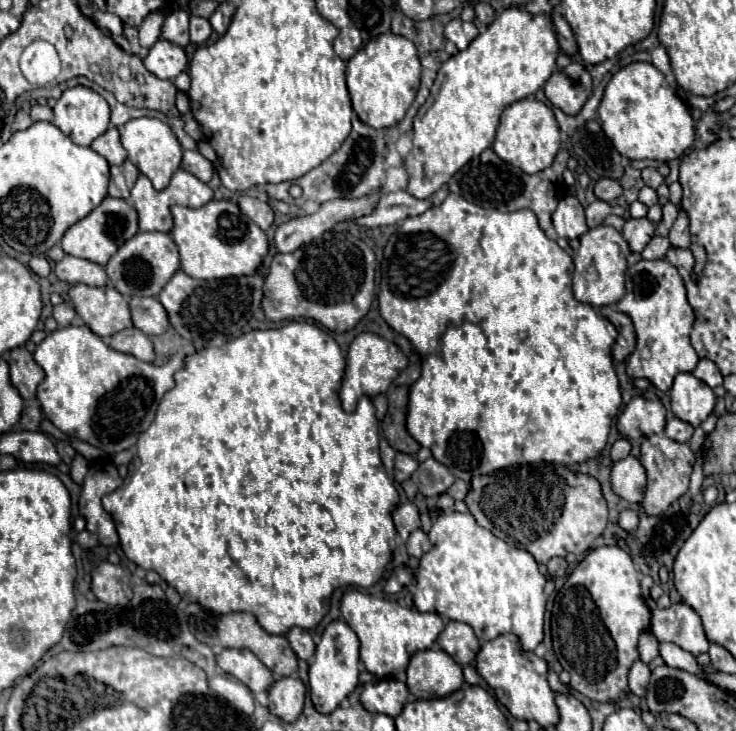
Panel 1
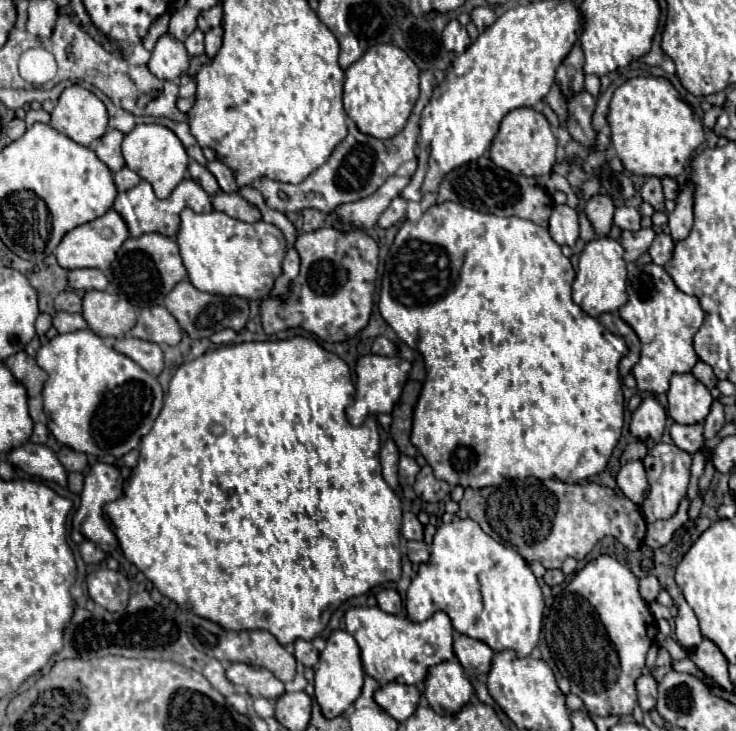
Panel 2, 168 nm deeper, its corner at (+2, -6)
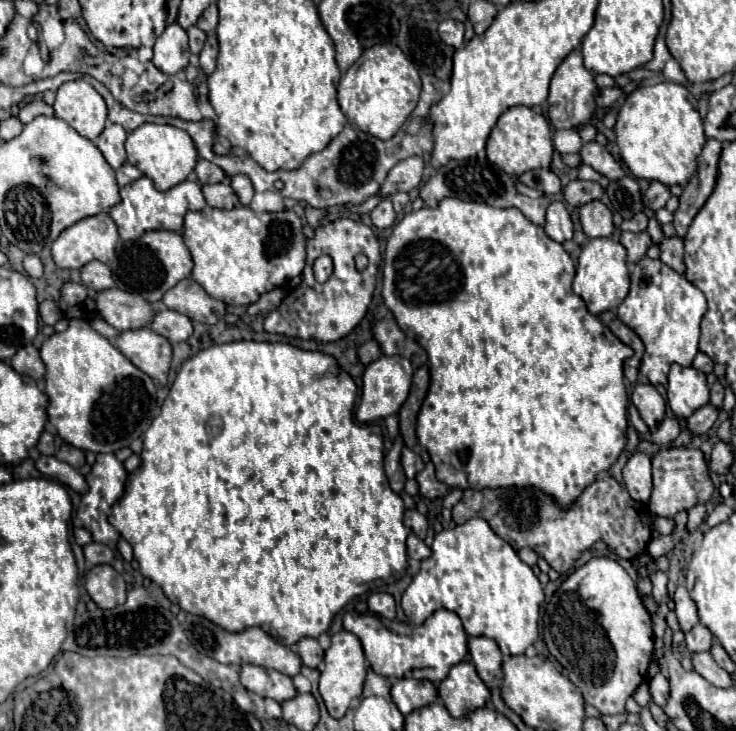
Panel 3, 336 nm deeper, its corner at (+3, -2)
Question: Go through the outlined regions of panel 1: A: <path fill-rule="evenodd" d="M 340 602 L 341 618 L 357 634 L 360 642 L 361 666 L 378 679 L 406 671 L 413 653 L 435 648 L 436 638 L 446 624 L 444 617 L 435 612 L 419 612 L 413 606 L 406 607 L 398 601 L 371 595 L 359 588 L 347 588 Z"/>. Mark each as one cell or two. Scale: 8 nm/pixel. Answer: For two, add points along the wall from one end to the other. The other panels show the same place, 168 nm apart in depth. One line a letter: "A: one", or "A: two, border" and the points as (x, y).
A: one

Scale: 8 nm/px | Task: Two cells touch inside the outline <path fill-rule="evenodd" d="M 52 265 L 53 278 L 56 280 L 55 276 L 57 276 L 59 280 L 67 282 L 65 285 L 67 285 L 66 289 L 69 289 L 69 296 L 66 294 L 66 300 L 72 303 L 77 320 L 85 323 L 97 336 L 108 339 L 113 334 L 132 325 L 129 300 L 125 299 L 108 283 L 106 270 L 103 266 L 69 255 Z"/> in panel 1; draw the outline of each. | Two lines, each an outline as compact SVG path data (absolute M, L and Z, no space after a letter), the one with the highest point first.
M64 256L63 260L52 264L53 278L59 278L65 285L85 284L86 286L100 287L108 285L108 277L103 266L77 258L75 256Z
M74 284L67 286L66 289L69 289L69 296L66 294L66 300L72 303L77 320L85 323L97 336L108 339L132 325L129 300L125 299L112 285L92 287L85 284Z

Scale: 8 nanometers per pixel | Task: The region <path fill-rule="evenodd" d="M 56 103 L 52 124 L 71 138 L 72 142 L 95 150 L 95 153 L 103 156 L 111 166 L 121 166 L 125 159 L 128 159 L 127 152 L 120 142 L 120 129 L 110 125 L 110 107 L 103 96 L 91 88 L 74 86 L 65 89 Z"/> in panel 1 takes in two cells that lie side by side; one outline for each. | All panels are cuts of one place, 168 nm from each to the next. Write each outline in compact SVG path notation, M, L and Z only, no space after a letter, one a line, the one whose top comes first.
M68 87L56 103L52 124L79 146L90 147L110 126L109 104L91 88Z
M108 126L104 134L93 140L90 148L100 154L111 166L121 166L125 159L128 159L127 152L120 142L120 129L115 126Z

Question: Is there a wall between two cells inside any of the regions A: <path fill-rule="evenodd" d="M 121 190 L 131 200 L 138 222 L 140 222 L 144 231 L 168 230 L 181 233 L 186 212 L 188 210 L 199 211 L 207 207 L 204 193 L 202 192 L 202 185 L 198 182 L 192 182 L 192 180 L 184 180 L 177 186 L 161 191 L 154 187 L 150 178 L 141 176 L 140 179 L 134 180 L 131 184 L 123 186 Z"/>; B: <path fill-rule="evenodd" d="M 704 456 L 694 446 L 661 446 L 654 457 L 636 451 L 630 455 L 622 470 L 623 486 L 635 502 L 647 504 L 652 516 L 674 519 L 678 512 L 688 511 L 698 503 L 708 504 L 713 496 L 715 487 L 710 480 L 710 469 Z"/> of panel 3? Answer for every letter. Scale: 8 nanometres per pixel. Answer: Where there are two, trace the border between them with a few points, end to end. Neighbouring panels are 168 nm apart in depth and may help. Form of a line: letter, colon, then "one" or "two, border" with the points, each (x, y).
A: one
B: two, border (651, 457), (652, 489), (647, 503)

